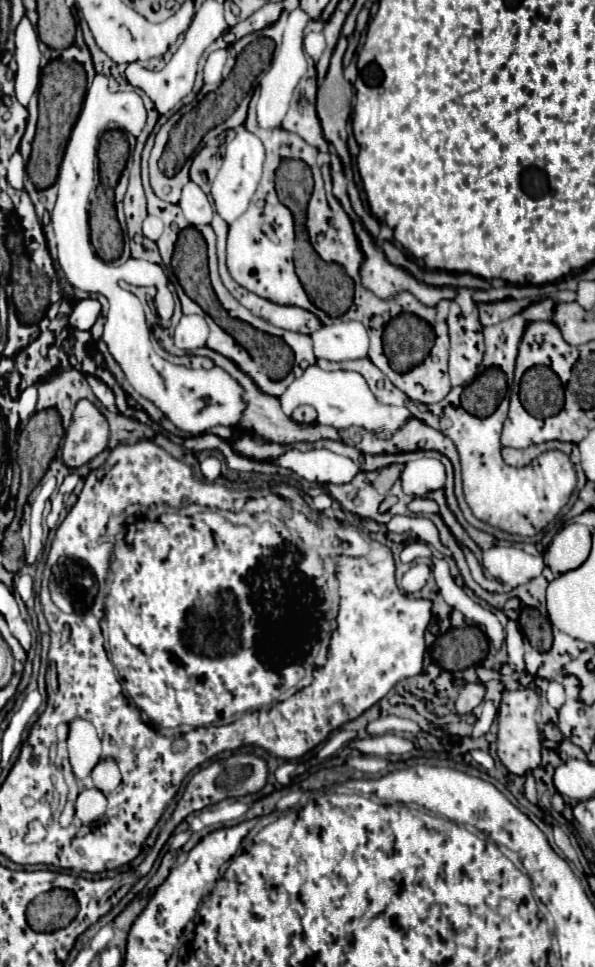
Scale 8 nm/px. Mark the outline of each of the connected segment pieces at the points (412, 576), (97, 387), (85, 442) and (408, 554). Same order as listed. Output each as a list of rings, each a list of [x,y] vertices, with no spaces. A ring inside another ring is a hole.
[[[422,563],[412,565],[402,577],[402,589],[406,593],[416,593],[426,585],[428,577],[430,577],[430,567],[428,565],[422,565]]]
[[[86,375],[86,381],[88,381],[88,385],[92,387],[94,395],[102,401],[102,405],[108,407],[112,413],[116,413],[118,409],[116,409],[116,403],[114,403],[114,393],[112,393],[112,389],[110,389],[104,381],[100,381],[96,375]]]
[[[80,399],[72,415],[72,425],[68,427],[64,437],[64,463],[68,467],[82,467],[92,457],[104,451],[108,437],[110,431],[106,417],[94,403],[90,403],[88,399]]]
[[[412,541],[407,544],[400,554],[400,560],[403,563],[410,563],[417,558],[425,557],[425,543],[421,541]]]

